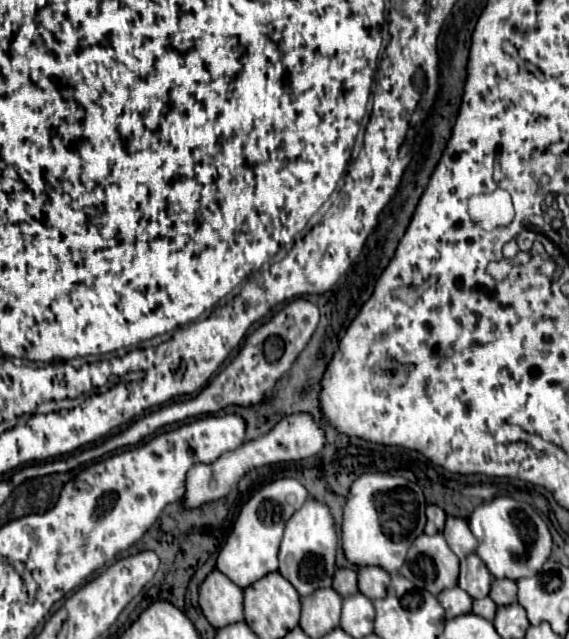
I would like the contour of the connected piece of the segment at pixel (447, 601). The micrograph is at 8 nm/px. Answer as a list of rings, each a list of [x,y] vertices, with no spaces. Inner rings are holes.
[[[458,586],[450,590],[442,590],[442,594],[438,594],[438,602],[446,610],[446,618],[468,614],[472,610],[472,598]]]

